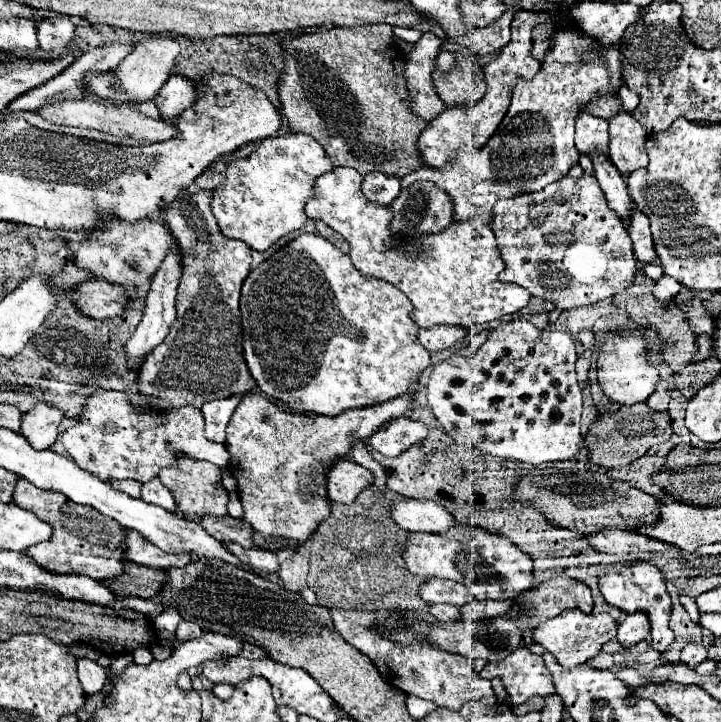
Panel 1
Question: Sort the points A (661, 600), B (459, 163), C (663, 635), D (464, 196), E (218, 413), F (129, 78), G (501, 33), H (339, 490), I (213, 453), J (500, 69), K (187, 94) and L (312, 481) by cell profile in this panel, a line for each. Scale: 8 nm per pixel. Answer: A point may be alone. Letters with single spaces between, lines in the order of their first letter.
A C
B D
E
F
G
H
I
J
K
L

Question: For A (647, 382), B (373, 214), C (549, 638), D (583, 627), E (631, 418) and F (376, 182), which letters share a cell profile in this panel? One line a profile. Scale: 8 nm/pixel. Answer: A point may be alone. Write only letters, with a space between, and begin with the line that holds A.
A
B
C D
E
F

